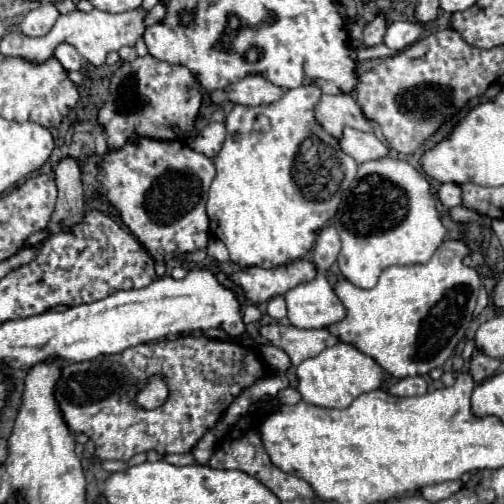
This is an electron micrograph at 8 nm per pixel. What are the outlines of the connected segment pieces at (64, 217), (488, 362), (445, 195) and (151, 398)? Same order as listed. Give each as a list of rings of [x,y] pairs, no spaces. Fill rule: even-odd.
[[[65,157],[55,167],[55,183],[59,189],[59,199],[47,225],[49,233],[57,233],[69,229],[79,223],[85,213],[83,205],[83,183],[81,183],[81,167],[75,157]]]
[[[477,351],[473,357],[471,357],[471,365],[469,365],[469,373],[473,375],[475,383],[481,383],[489,377],[495,375],[497,367],[499,367],[499,359],[493,359],[493,357],[485,357],[485,353]]]
[[[445,183],[439,187],[437,197],[445,207],[455,207],[461,203],[461,189],[455,183]]]
[[[153,375],[145,387],[137,393],[135,397],[135,405],[141,407],[141,409],[157,409],[165,403],[169,395],[169,389],[167,389],[167,383],[163,379],[163,375]]]

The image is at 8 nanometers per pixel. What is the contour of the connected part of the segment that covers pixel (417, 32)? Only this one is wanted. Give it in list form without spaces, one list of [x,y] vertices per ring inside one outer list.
[[[397,21],[391,23],[387,33],[385,33],[385,45],[391,49],[405,49],[419,41],[423,35],[423,25],[421,23],[407,23],[407,21]]]

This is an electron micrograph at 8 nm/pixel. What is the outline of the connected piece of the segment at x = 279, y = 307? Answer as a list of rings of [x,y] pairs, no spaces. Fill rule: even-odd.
[[[273,297],[269,303],[267,303],[267,315],[275,321],[283,319],[287,315],[287,307],[285,307],[285,299],[283,297]]]

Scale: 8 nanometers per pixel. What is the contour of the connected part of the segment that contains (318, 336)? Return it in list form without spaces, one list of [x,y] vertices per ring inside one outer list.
[[[279,323],[261,325],[259,333],[269,343],[273,343],[275,347],[283,349],[289,355],[291,367],[286,371],[286,375],[290,386],[295,389],[298,385],[298,379],[295,375],[297,365],[309,357],[319,355],[325,347],[331,347],[339,341],[327,329],[297,329],[293,325],[279,325]]]

